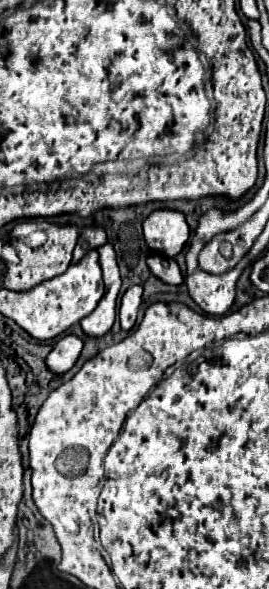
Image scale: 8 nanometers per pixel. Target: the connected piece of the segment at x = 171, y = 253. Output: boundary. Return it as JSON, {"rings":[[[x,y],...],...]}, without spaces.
{"rings":[[[169,209],[153,211],[143,223],[143,231],[149,253],[163,257],[175,257],[189,239],[189,225],[185,223],[185,217],[179,211]]]}

